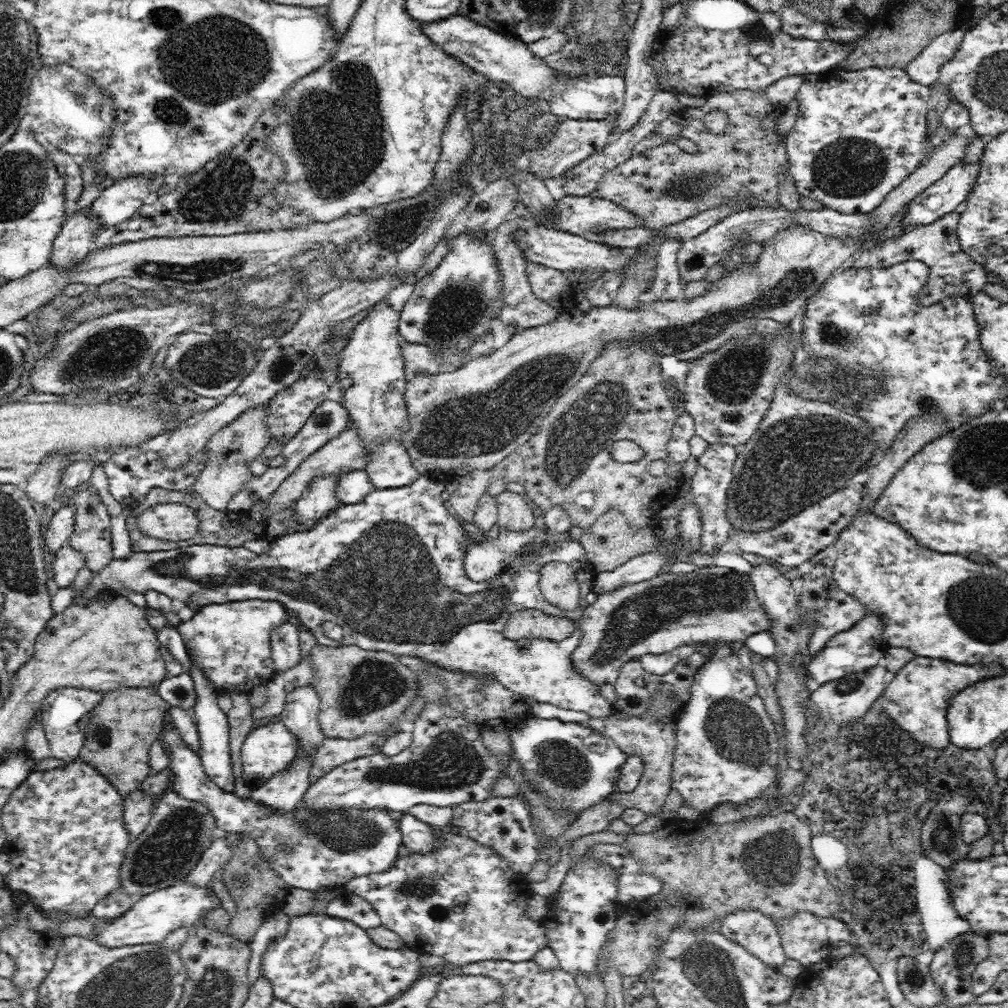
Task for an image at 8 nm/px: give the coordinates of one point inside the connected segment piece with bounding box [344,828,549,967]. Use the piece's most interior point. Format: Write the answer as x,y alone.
463,902

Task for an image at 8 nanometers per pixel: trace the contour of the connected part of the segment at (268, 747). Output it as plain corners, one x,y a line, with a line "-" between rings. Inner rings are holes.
269,721
256,723
245,738
241,746
241,760
243,764
243,779
251,790
260,788
266,784
274,774
283,772
296,758
300,756
300,739
288,730
281,721

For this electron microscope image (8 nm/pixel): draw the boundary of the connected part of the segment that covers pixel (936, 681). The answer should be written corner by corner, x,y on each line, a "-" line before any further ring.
915,655
895,674
892,682
884,689
881,695
883,699
879,701
877,707
912,741
942,750
951,742
946,720
949,700
963,688
998,674
1004,674
1004,667
1000,663
956,664
944,659

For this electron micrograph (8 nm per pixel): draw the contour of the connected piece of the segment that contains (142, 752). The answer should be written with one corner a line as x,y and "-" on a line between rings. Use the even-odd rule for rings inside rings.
118,687
113,691
101,692
98,706
90,712
88,722
82,724
85,727
85,741
77,758
98,769
117,788
122,798
127,797
133,790
140,788
149,776
149,748
159,738
170,708
170,704
152,687

